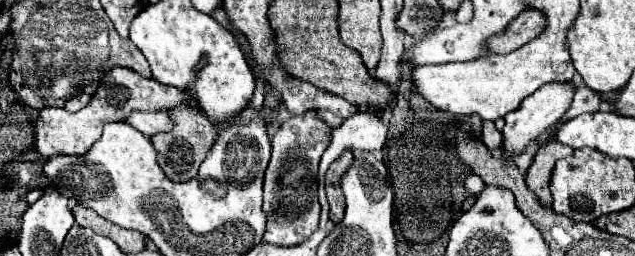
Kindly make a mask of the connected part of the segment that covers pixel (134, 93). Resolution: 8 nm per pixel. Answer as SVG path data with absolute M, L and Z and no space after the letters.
M112 67L110 73L104 75L102 85L98 85L92 101L78 113L68 113L66 109L42 109L40 119L36 123L36 147L44 157L54 155L86 155L86 151L100 139L102 127L112 121L126 121L132 111L170 111L182 103L190 103L190 97L174 87L160 85L154 79L144 79L142 75Z

